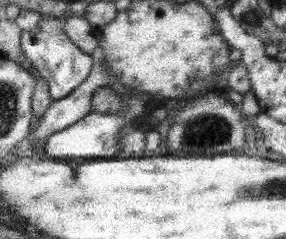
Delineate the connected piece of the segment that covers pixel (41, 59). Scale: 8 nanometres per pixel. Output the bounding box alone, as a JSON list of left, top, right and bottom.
[22,16,94,100]

